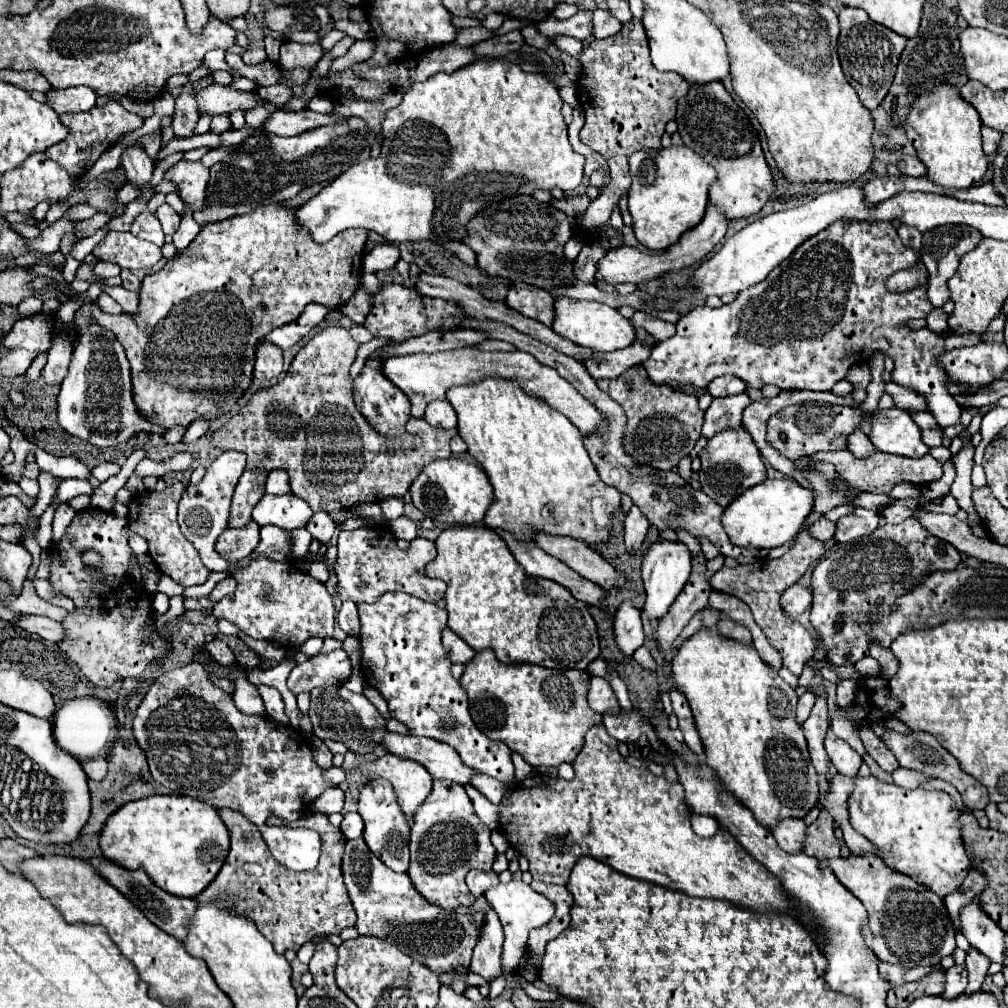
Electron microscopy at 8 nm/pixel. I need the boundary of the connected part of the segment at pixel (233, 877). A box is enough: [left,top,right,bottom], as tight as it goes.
[194,809,356,953]

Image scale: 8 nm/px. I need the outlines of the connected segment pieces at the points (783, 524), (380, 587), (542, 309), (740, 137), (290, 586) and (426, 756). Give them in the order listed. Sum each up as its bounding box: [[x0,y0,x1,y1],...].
[[722,479,814,549],[334,527,446,603],[506,283,554,325],[676,81,774,219],[212,557,334,649],[382,733,476,785]]

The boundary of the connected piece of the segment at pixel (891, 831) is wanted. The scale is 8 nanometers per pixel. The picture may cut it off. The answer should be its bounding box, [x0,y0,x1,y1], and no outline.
[850,777,970,899]

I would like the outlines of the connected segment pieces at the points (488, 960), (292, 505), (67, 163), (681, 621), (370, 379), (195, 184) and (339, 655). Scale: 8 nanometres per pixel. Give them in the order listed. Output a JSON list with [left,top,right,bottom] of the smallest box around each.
[[470,911,504,983],[252,493,312,531],[46,103,144,177],[656,553,712,653],[354,355,410,437],[164,161,210,211],[288,649,350,689]]

